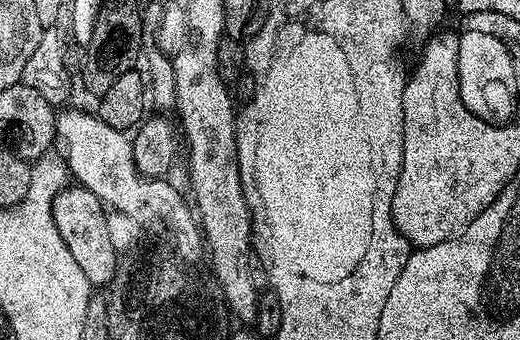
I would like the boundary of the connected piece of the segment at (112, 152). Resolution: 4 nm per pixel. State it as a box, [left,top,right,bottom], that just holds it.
[56,107,207,263]

